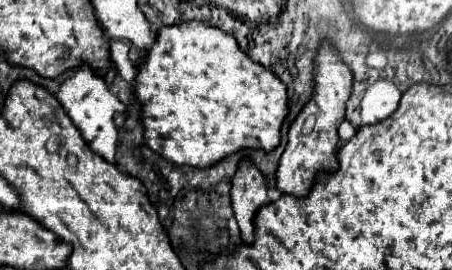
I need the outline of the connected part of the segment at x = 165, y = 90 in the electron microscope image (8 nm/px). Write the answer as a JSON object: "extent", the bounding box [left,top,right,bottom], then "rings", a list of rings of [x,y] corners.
{"extent":[135,21,287,167],"rings":[[[185,21],[185,23],[177,23],[173,27],[161,27],[159,35],[155,37],[155,43],[153,47],[145,53],[145,59],[143,63],[139,65],[137,69],[137,75],[135,75],[135,99],[137,103],[141,105],[141,113],[139,113],[139,121],[143,125],[143,139],[145,139],[145,145],[159,153],[161,157],[165,157],[167,161],[173,161],[177,165],[191,165],[191,167],[209,167],[217,161],[221,161],[223,157],[243,149],[243,147],[249,147],[249,149],[265,149],[265,151],[271,151],[273,147],[279,145],[279,131],[281,131],[281,123],[283,119],[287,117],[287,87],[281,79],[277,79],[275,73],[271,73],[269,69],[265,69],[263,65],[251,61],[237,45],[235,37],[229,35],[229,33],[223,33],[221,29],[217,27],[211,27],[207,23],[201,23],[201,21]]]}

